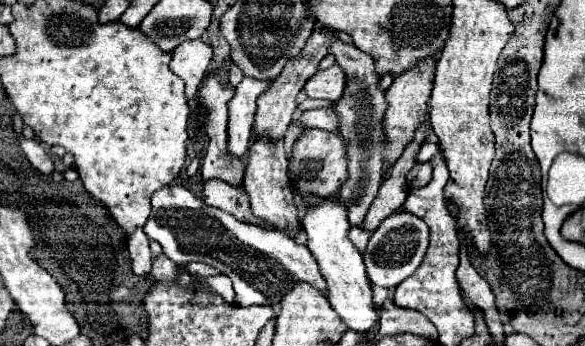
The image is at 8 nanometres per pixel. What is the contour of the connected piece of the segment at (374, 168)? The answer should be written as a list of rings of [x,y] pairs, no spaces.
[[[327,31],[331,35],[331,47],[329,53],[335,55],[337,65],[341,65],[347,73],[347,91],[343,93],[343,99],[337,101],[337,115],[339,115],[339,133],[345,137],[349,143],[349,179],[343,183],[339,189],[337,197],[347,205],[349,211],[349,223],[355,227],[361,227],[367,215],[369,205],[377,197],[379,185],[383,183],[383,163],[381,163],[381,153],[383,153],[383,113],[385,113],[385,97],[383,91],[377,87],[379,77],[373,73],[373,59],[371,55],[359,51],[355,45],[343,43],[337,33]]]

